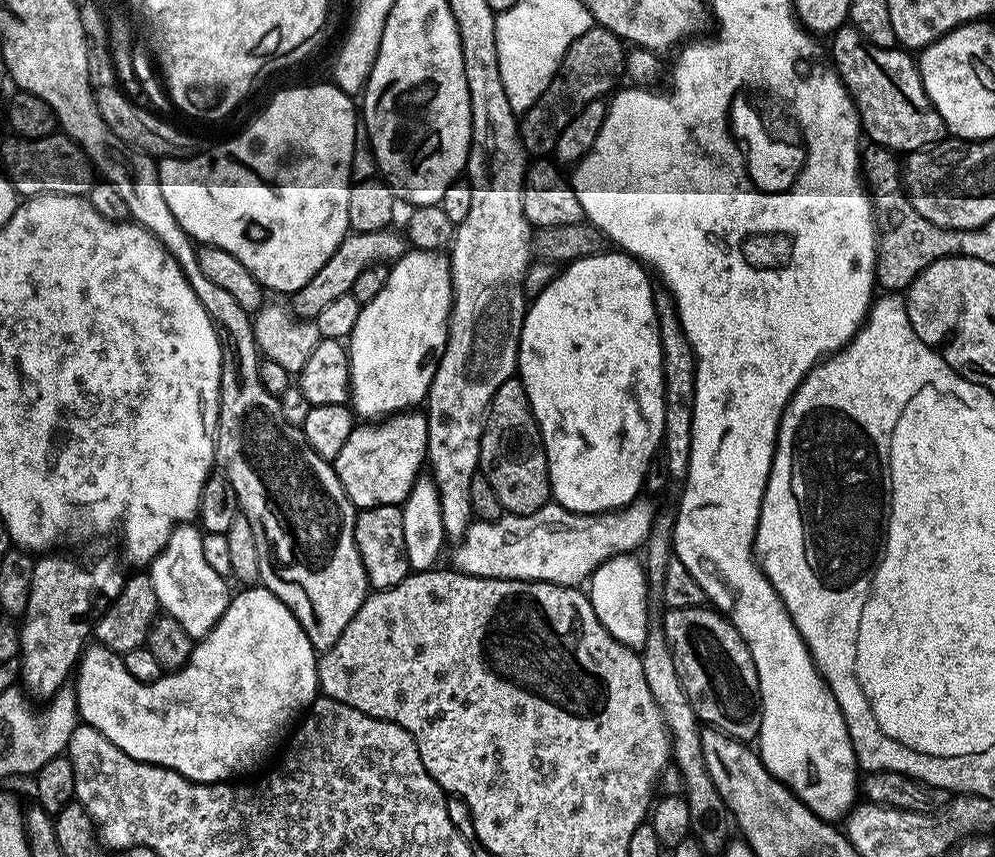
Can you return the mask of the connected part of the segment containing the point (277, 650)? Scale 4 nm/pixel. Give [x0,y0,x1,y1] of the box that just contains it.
[74,586,320,784]

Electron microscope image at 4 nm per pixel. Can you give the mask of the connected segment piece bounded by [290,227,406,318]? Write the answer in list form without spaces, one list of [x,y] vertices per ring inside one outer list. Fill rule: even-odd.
[[[387,227],[377,232],[352,232],[345,236],[338,250],[334,250],[334,254],[326,262],[326,266],[322,266],[322,270],[318,270],[318,274],[314,274],[314,278],[310,278],[306,286],[291,293],[292,311],[301,318],[315,318],[322,310],[322,306],[327,306],[337,298],[351,293],[354,278],[358,278],[358,274],[369,271],[373,266],[384,262],[380,260],[395,262],[399,256],[403,256],[406,251],[405,237],[399,231],[398,233],[392,231],[391,227]]]

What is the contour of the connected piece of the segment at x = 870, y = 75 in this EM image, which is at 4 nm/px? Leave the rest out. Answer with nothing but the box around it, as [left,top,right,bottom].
[830,26,945,154]

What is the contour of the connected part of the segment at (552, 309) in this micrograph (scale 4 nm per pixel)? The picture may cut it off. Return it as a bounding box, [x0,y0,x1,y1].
[516,250,664,514]

